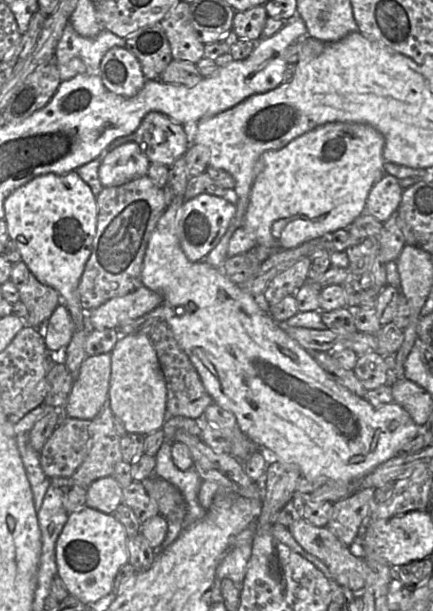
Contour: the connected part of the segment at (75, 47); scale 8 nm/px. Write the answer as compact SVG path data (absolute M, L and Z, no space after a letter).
M70 22L55 50L55 63L66 64L74 57L81 59L87 66L88 73L98 73L102 58L113 47L125 47L126 40L103 29L97 36L86 38L79 35Z

